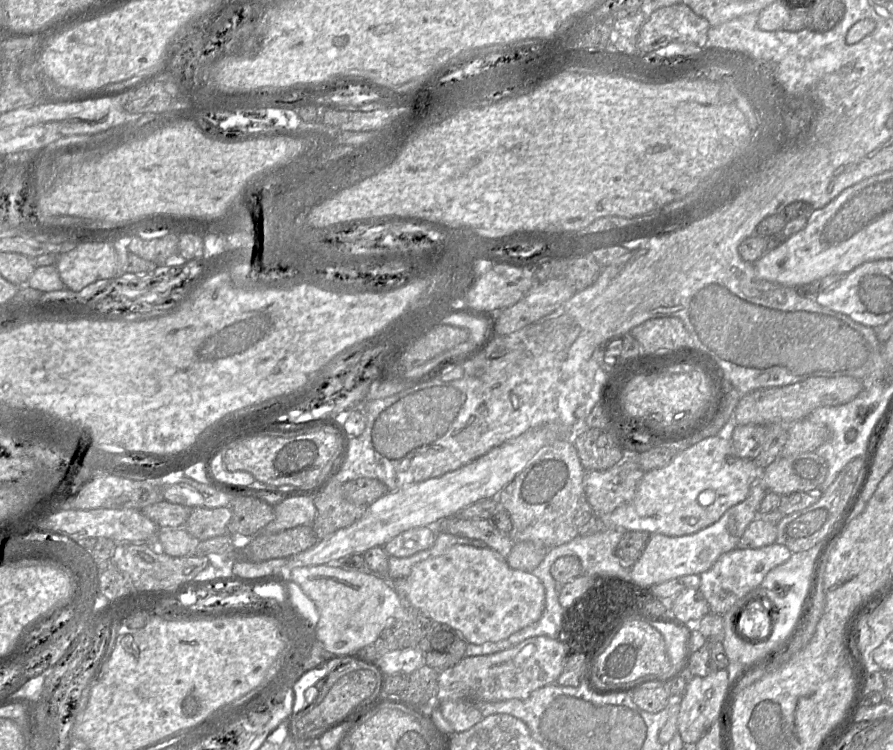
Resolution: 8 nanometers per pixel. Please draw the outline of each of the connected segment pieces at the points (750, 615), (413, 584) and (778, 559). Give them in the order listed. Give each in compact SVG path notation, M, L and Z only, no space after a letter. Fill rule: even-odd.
M749 601L742 615L736 618L736 635L742 639L756 640L766 637L772 626L771 614L760 601Z
M458 544L444 554L417 563L407 577L407 603L427 617L449 625L471 644L508 639L537 622L545 609L546 591L533 573L512 569L489 547Z
M774 543L758 549L734 549L722 554L714 565L700 574L700 592L707 600L710 612L724 615L742 597L756 589L766 575L775 567L785 563L792 552L784 545Z

